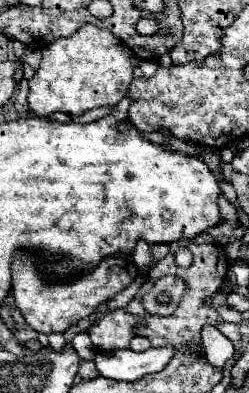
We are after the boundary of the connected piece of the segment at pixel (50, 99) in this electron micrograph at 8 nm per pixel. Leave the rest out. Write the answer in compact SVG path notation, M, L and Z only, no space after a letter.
M84 25L72 37L56 39L42 51L42 65L30 79L30 111L36 115L54 111L82 115L88 109L116 105L126 97L136 65L140 65L140 59L118 37L106 29Z

